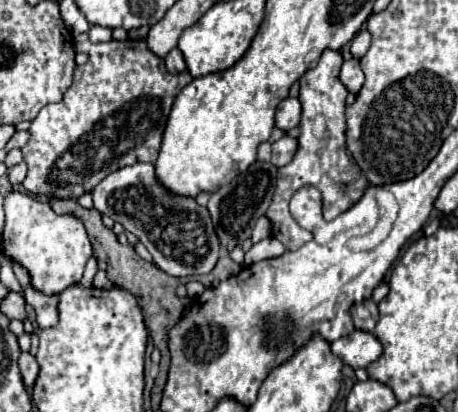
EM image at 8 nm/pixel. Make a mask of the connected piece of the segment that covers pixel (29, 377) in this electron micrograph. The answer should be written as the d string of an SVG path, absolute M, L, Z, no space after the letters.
M30 353L20 355L20 375L22 375L26 389L32 389L36 383L36 377L38 377L38 363L36 363L34 355L30 355Z

